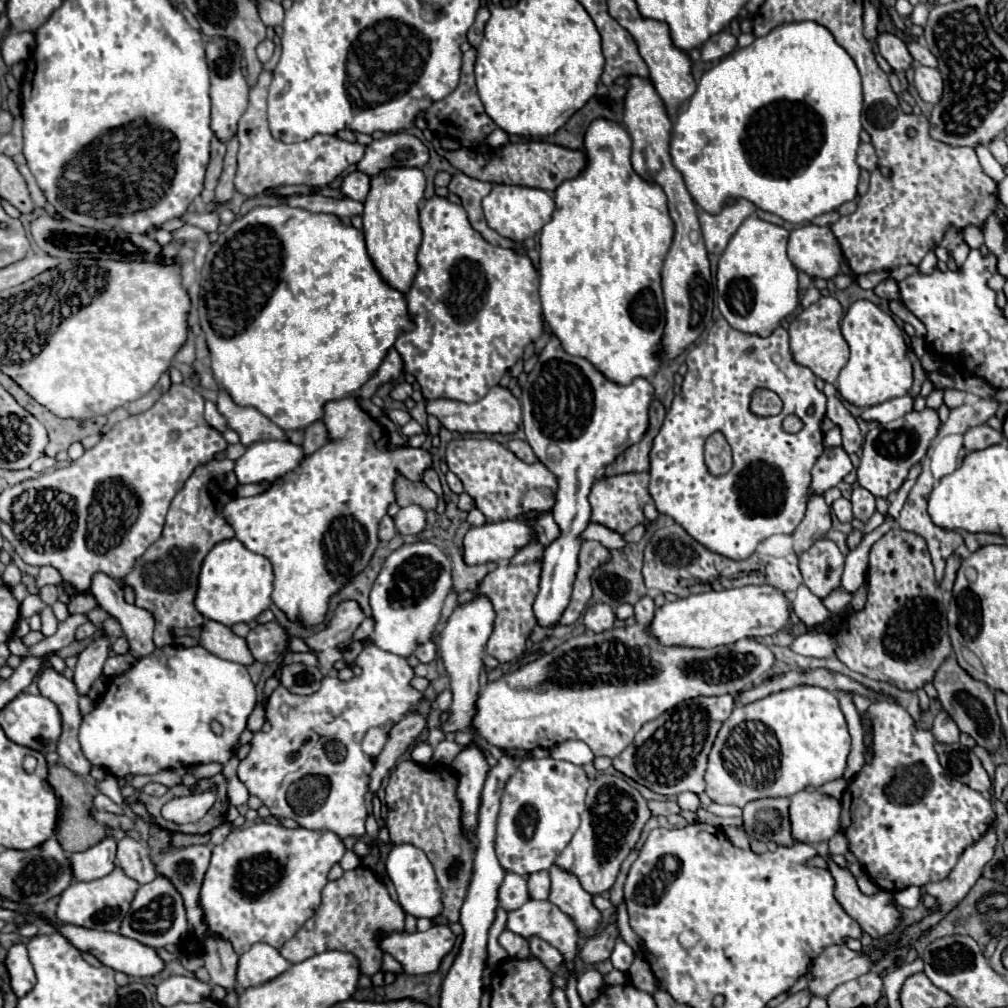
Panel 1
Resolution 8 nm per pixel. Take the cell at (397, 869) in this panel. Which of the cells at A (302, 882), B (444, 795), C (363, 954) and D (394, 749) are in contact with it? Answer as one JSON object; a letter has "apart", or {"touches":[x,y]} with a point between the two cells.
{"A":"apart","B":{"touches":[432,867]},"C":{"touches":[402,907]},"D":"apart"}

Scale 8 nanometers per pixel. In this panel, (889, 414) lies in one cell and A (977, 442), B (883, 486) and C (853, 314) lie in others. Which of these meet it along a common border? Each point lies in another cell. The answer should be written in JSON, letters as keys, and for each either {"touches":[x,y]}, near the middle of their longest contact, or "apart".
{"A":"apart","B":{"touches":[893,419]},"C":{"touches":[885,401]}}

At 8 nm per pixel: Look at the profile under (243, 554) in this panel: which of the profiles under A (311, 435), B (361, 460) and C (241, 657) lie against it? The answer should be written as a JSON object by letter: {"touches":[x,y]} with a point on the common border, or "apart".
{"A":"apart","B":{"touches":[264,557]},"C":{"touches":[219,622]}}

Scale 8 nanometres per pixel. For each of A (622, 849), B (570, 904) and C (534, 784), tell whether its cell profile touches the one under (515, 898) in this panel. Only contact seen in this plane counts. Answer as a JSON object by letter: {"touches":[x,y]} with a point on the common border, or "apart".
{"A":"apart","B":"apart","C":{"touches":[517,873]}}

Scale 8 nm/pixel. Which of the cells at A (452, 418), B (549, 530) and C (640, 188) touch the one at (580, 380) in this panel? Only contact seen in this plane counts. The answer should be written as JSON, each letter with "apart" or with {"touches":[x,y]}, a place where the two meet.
{"A":{"touches":[520,410]},"B":{"touches":[558,527]},"C":{"touches":[594,366]}}

